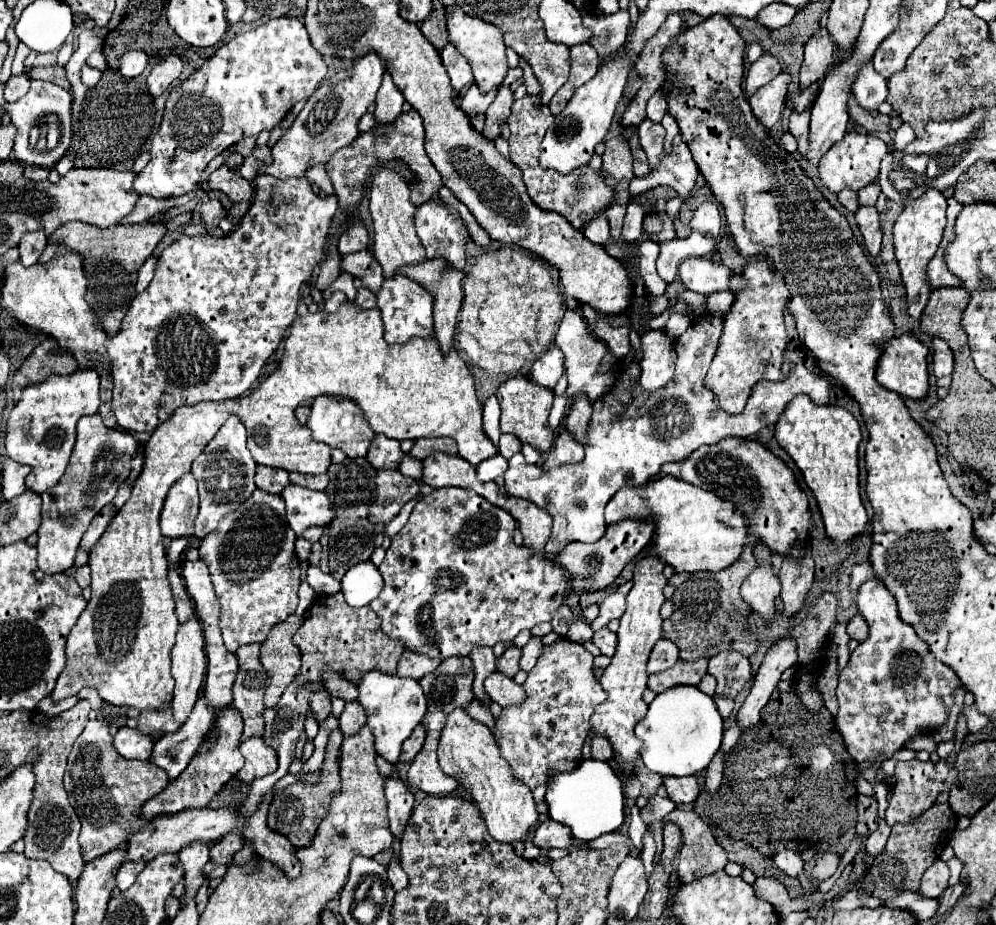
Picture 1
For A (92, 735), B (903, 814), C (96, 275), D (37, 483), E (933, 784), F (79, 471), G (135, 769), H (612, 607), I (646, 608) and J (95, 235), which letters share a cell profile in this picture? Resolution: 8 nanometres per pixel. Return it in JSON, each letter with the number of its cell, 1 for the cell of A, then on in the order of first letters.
{"A":1,"B":2,"C":3,"D":4,"E":2,"F":5,"G":1,"H":6,"I":7,"J":3}

